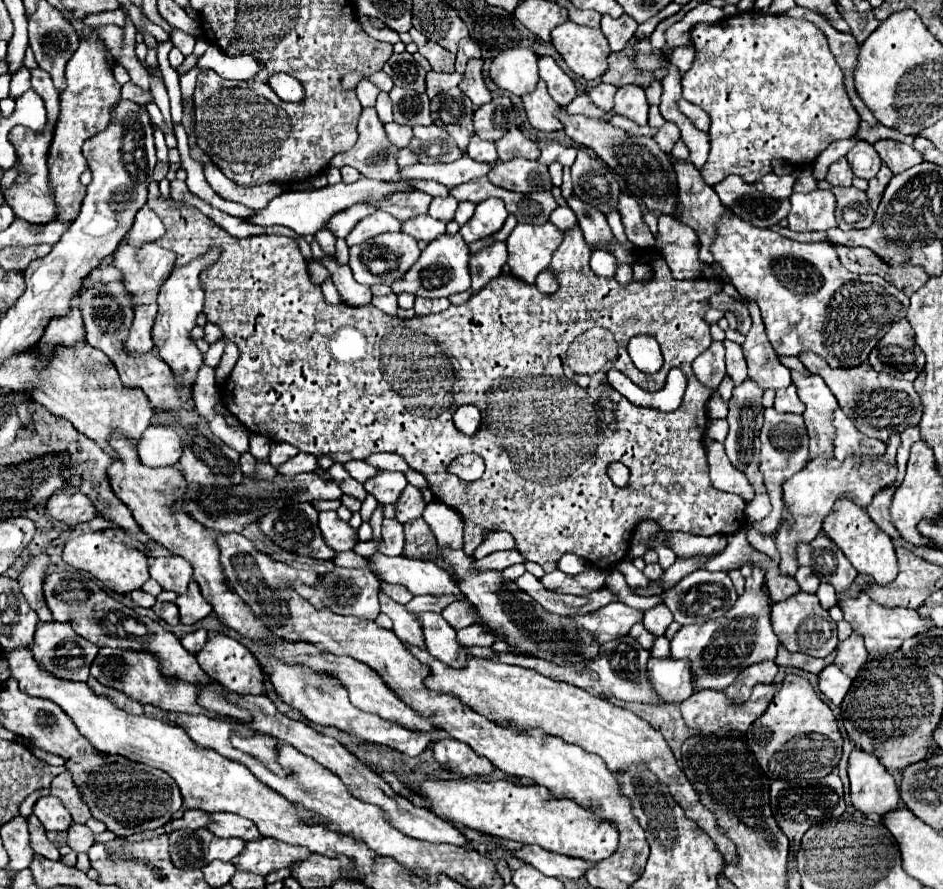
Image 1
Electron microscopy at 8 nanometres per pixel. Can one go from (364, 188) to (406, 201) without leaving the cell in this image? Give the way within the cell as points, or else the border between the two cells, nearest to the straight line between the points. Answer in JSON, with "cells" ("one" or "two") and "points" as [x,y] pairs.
{"cells":"two","points":[[374,203],[383,201],[385,198],[393,196],[393,194],[415,191],[416,189]]}

